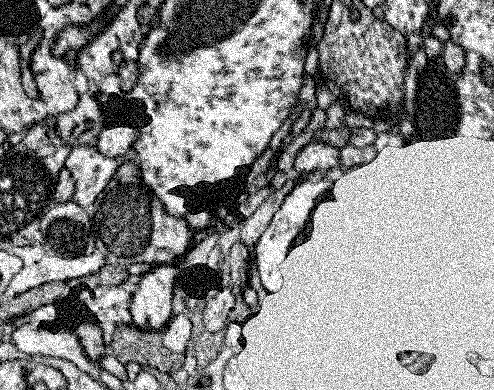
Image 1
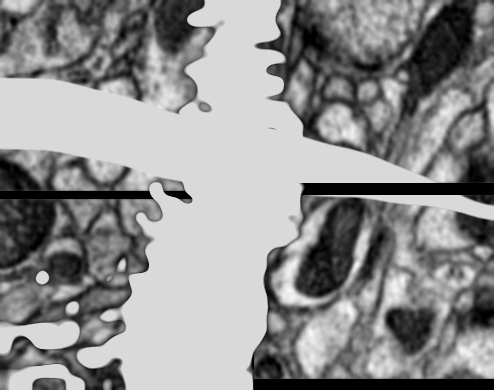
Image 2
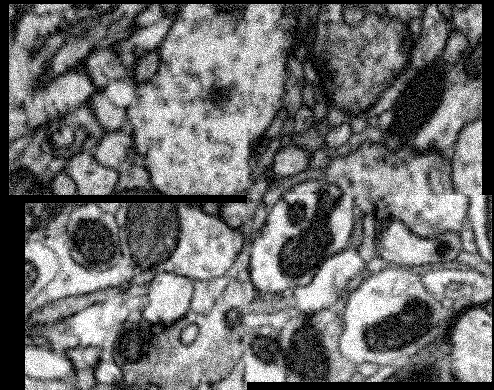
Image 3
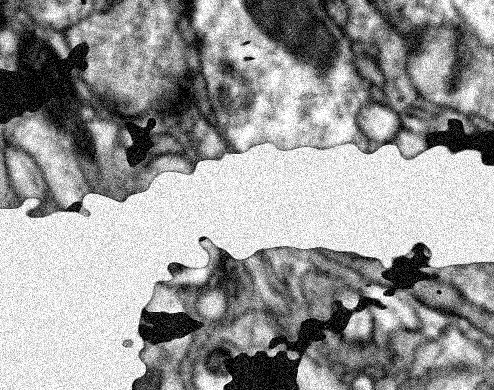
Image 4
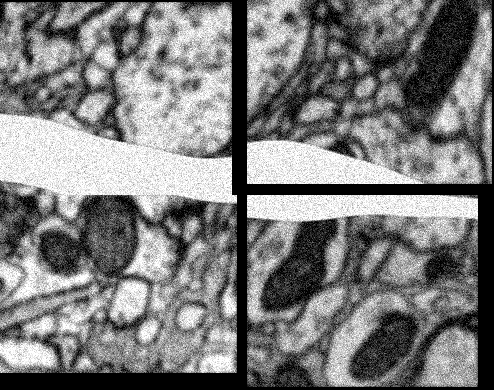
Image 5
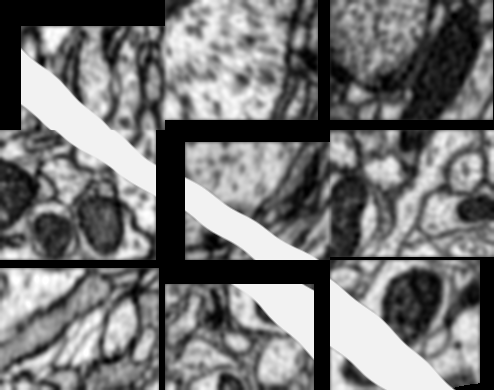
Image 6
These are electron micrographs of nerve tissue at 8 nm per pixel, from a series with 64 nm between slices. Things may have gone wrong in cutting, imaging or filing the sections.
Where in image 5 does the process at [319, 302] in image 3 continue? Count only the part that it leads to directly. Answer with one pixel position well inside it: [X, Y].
[301, 338]

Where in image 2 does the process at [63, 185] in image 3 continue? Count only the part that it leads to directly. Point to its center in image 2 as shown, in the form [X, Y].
[64, 224]

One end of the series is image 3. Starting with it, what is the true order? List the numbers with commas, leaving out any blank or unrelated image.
3, 5, 1, 6, 4, 2

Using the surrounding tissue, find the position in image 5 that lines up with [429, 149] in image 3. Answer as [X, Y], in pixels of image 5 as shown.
[456, 120]

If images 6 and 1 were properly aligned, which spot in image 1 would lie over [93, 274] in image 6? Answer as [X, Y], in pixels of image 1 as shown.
[111, 262]

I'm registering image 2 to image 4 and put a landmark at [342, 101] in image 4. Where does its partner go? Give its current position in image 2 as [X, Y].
[152, 79]

